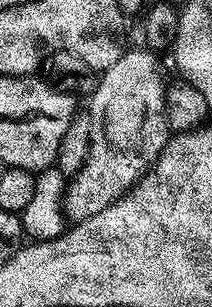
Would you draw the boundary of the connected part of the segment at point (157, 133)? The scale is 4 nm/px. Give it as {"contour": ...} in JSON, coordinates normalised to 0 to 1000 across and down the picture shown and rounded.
{"contour":[[[698,160],[608,166],[519,202],[500,231],[472,235],[448,280],[415,313],[420,365],[410,384],[429,407],[420,508],[382,541],[382,557],[321,586],[297,651],[297,687],[330,717],[377,720],[505,681],[547,648],[604,632],[651,590],[703,560],[755,515],[807,450],[778,309],[788,267],[759,248],[759,218],[741,208],[745,182]]]}

